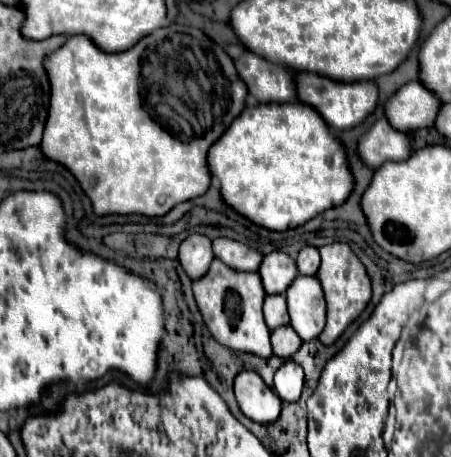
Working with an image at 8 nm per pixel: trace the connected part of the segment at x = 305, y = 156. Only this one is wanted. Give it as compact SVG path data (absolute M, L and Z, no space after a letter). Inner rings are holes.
M260 103L246 107L232 121L228 131L224 131L224 135L210 147L206 165L210 175L218 179L222 201L254 225L266 227L270 231L294 229L324 213L326 209L342 205L354 185L340 141L330 135L328 129L324 129L324 119L320 119L316 111L308 111L304 103Z

